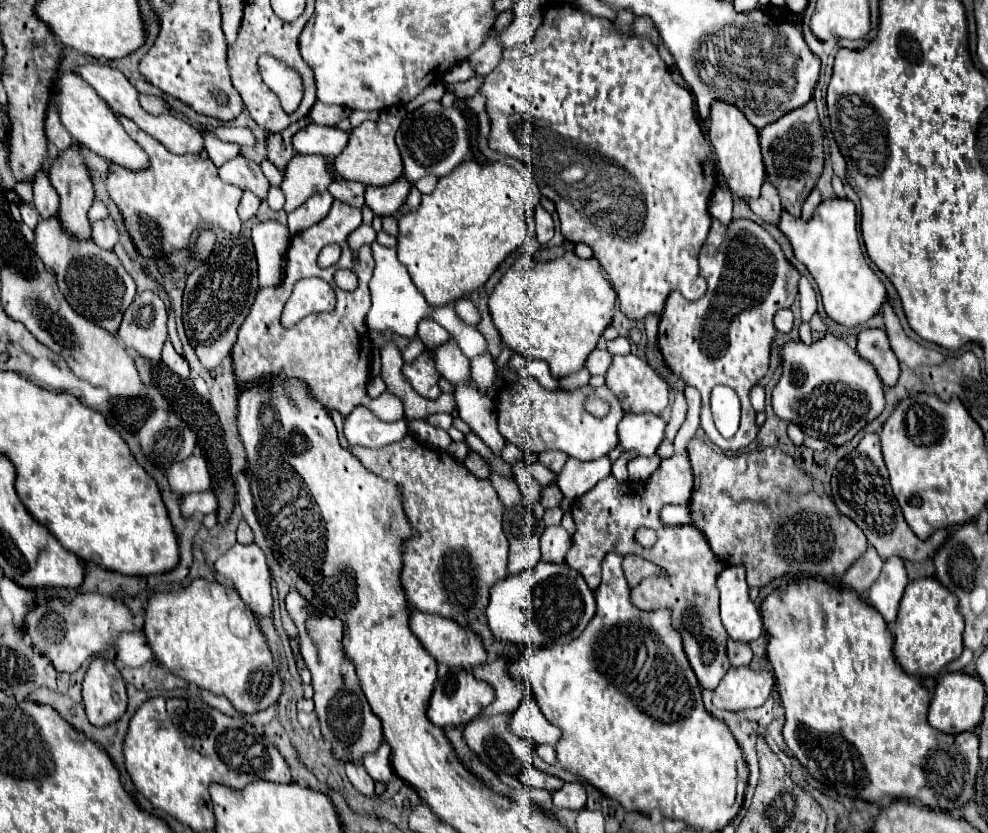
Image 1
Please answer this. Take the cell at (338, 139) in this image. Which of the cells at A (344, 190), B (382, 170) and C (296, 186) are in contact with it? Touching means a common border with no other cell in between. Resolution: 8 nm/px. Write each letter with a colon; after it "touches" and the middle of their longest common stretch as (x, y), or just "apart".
A: apart
B: touches (343, 149)
C: touches (315, 153)

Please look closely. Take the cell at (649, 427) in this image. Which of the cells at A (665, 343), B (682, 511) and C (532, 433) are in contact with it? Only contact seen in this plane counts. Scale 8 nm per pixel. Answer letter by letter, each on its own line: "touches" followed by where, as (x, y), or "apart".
A: apart
B: apart
C: touches (617, 428)

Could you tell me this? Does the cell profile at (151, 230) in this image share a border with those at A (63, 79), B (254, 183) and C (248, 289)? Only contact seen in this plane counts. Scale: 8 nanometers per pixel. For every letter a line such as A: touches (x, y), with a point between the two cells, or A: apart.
A: touches (139, 144)
B: touches (227, 181)
C: touches (234, 235)

